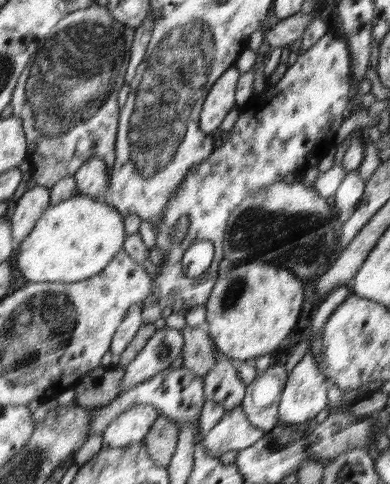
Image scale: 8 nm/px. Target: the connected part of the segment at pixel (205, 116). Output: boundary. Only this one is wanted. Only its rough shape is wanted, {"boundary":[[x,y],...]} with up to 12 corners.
{"boundary":[[228,68],[209,89],[199,130],[210,136],[237,107],[239,75]]}

